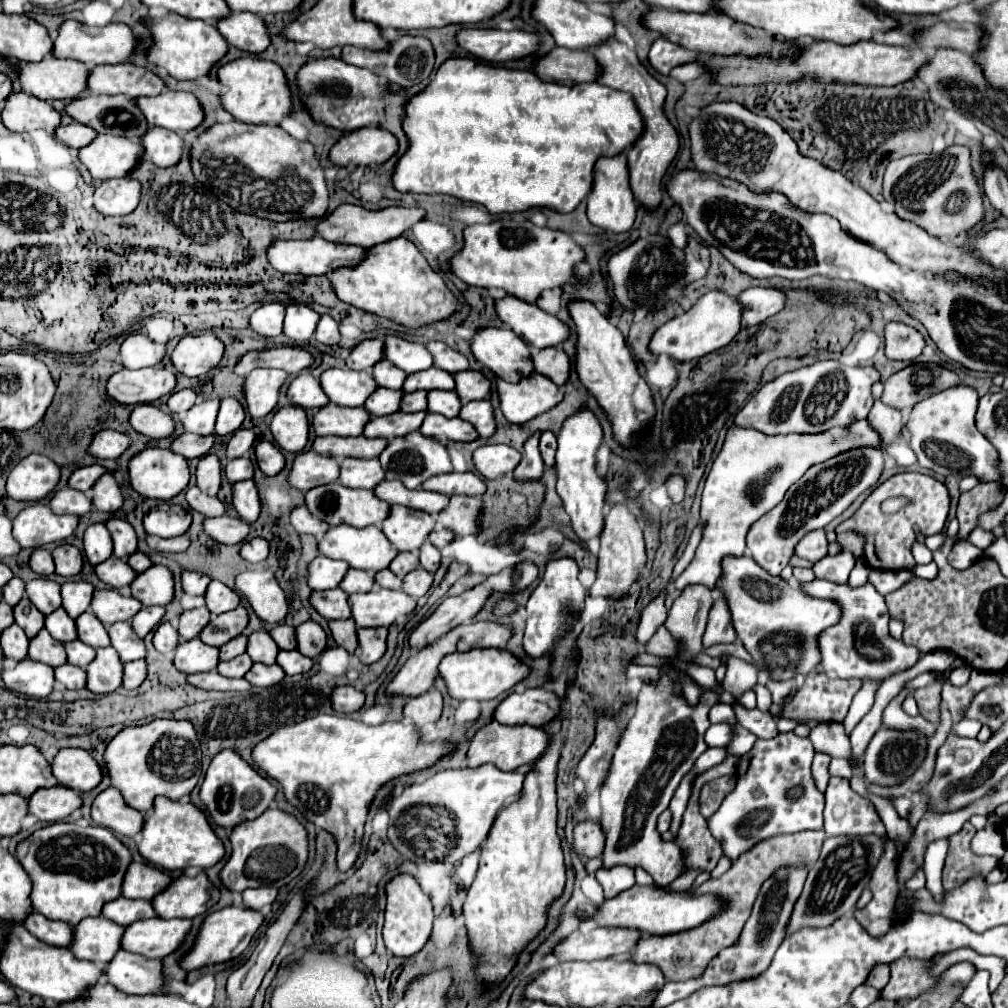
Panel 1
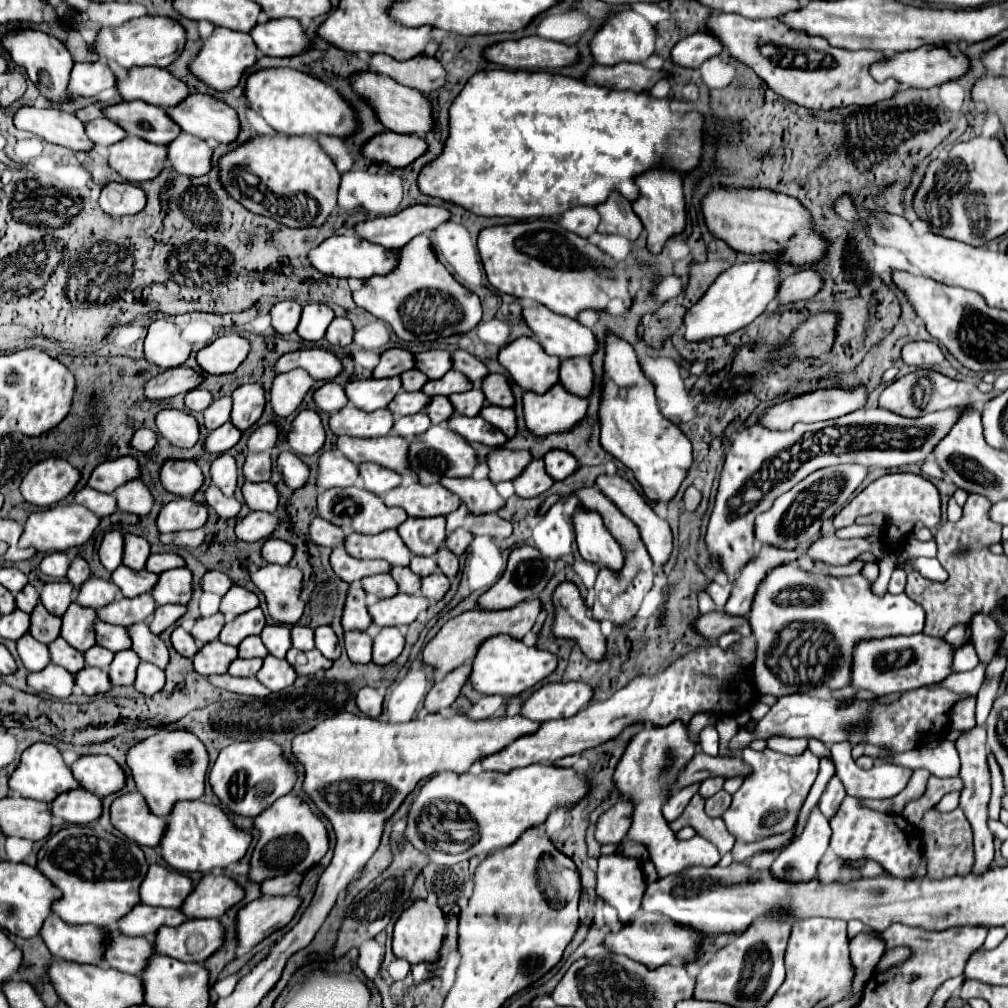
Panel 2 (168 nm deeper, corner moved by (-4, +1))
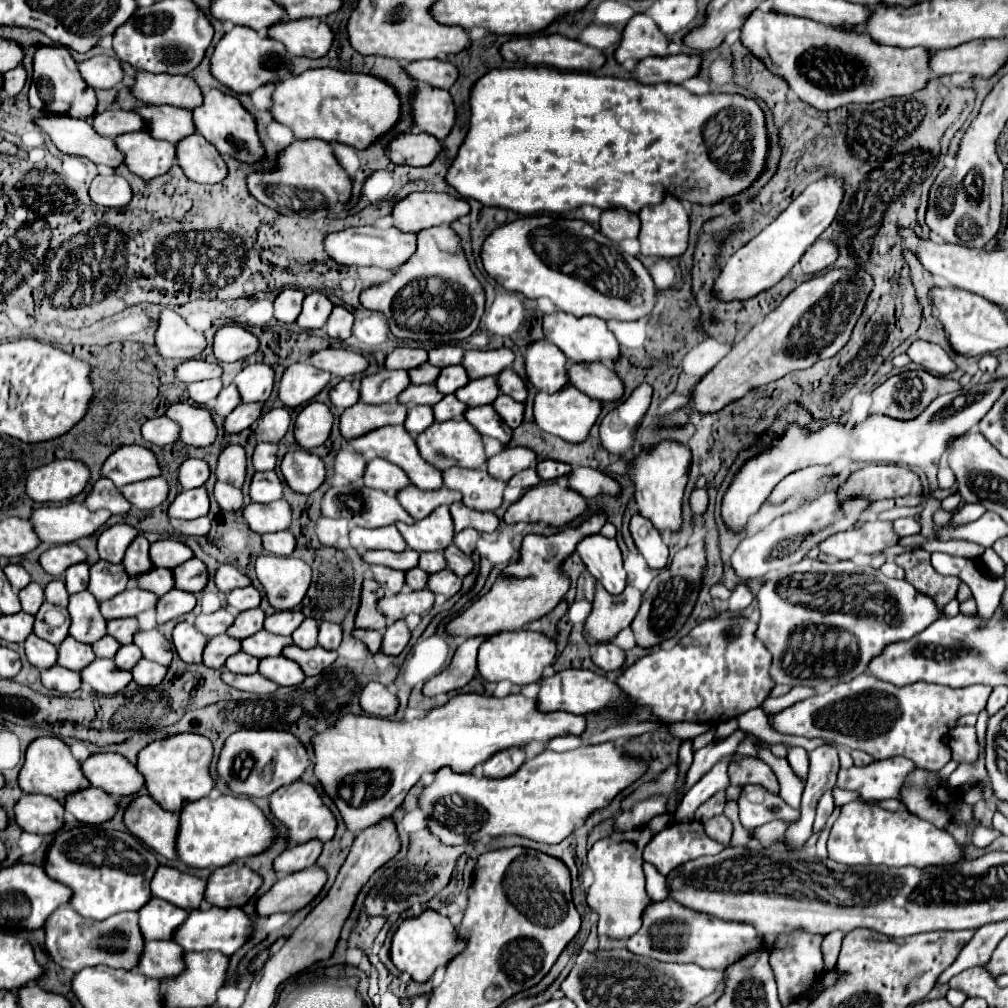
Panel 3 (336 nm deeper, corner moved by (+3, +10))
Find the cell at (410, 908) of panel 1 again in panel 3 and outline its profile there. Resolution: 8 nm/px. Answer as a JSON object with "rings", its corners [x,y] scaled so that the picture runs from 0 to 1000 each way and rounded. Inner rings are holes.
{"rings":[[[421,903],[415,909],[401,911],[389,931],[391,958],[397,960],[399,964],[405,964],[411,972],[423,974],[437,956],[444,956],[446,950],[450,950],[452,946],[456,946],[460,942],[460,935],[454,935],[448,929],[448,923],[450,923],[448,915],[442,909],[435,907],[433,903]]]}

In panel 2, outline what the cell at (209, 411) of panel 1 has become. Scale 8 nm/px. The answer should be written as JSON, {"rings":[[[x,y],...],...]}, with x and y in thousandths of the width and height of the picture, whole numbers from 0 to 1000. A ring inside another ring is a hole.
{"rings":[[[229,394],[213,396],[209,400],[209,404],[205,404],[205,408],[201,408],[201,412],[203,412],[203,424],[205,426],[215,426],[221,420],[225,420],[229,416],[229,402],[231,402]]]}

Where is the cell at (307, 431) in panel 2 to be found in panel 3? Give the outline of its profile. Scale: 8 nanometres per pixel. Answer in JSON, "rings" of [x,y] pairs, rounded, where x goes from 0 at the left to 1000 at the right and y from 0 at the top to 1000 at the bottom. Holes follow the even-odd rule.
{"rings":[[[308,399],[294,413],[292,435],[302,446],[310,446],[323,438],[329,425],[329,411],[323,401]]]}

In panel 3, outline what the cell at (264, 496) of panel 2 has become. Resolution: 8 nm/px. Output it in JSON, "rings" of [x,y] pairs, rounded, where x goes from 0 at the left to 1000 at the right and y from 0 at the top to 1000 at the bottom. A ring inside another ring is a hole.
{"rings":[[[254,468],[248,478],[248,494],[250,498],[272,498],[280,494],[280,480],[274,468]]]}

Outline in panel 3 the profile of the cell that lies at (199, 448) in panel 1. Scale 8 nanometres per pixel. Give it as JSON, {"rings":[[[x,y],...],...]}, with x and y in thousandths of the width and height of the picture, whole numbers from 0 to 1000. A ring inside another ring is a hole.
{"rings":[[[238,401],[238,403],[234,403],[234,407],[230,407],[222,415],[222,429],[224,431],[236,431],[236,429],[244,427],[246,423],[250,423],[250,419],[256,417],[258,407],[260,407],[260,401]]]}

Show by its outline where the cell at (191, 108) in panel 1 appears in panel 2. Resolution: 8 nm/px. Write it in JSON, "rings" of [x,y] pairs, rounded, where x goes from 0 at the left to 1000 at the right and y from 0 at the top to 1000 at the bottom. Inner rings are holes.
{"rings":[[[188,94],[178,106],[166,108],[166,112],[184,132],[211,144],[227,144],[235,140],[239,130],[235,110],[209,94]]]}

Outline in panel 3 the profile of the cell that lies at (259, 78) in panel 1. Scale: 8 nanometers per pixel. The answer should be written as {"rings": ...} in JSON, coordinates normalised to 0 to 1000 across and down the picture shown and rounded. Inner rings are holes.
{"rings":[[[312,67],[276,81],[270,91],[268,113],[278,123],[290,127],[294,137],[317,137],[339,141],[349,147],[365,147],[375,135],[395,121],[397,101],[389,85],[365,73],[337,71],[331,67]]]}

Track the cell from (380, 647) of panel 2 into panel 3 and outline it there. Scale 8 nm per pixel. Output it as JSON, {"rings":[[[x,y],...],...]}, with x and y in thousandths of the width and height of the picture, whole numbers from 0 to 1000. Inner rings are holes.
{"rings":[[[395,615],[395,617],[387,619],[387,621],[383,621],[377,647],[387,649],[387,651],[395,651],[403,643],[405,635],[407,635],[407,625],[403,623],[401,615]]]}

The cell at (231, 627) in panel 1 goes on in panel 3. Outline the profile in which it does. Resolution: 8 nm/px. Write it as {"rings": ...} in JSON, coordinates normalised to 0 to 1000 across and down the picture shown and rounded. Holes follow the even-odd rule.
{"rings":[[[250,603],[250,605],[242,605],[234,611],[232,619],[224,625],[224,629],[228,633],[246,633],[250,631],[252,627],[260,625],[260,617],[262,617],[262,607],[258,603]]]}

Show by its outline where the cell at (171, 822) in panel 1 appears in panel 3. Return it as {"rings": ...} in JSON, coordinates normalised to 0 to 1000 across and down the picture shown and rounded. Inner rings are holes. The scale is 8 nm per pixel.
{"rings":[[[204,790],[194,796],[183,796],[177,810],[179,819],[175,829],[175,849],[190,861],[216,861],[228,857],[236,849],[244,851],[256,847],[266,841],[268,833],[274,829],[274,823],[262,812],[260,804],[254,802],[246,792]]]}

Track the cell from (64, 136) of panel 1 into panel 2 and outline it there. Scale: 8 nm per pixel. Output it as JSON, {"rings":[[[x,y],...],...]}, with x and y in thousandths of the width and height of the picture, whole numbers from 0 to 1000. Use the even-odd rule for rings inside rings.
{"rings":[[[94,118],[90,122],[86,122],[84,126],[86,130],[86,136],[96,142],[96,144],[112,144],[112,142],[118,142],[120,138],[124,138],[124,130],[116,124],[116,122],[110,122],[108,118]]]}

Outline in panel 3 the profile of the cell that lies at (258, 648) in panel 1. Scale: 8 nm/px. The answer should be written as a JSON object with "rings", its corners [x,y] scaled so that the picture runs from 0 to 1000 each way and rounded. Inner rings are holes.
{"rings":[[[296,605],[272,607],[270,611],[264,611],[262,625],[270,627],[270,629],[276,629],[276,631],[288,631],[294,625],[294,621],[298,621],[300,615],[302,615],[302,611]]]}

